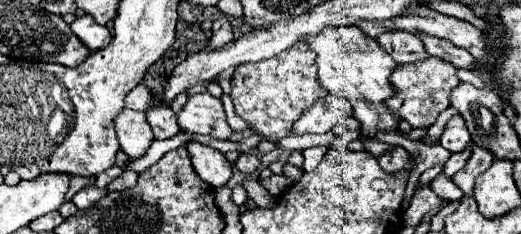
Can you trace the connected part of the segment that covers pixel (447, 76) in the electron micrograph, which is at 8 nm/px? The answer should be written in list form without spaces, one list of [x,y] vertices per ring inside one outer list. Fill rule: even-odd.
[[[435,56],[423,58],[423,62],[413,64],[399,64],[395,72],[391,74],[391,86],[395,86],[395,96],[387,100],[387,108],[395,112],[395,116],[407,120],[413,128],[429,128],[439,112],[451,104],[451,90],[459,86],[457,68],[451,66],[451,62],[443,62]]]

